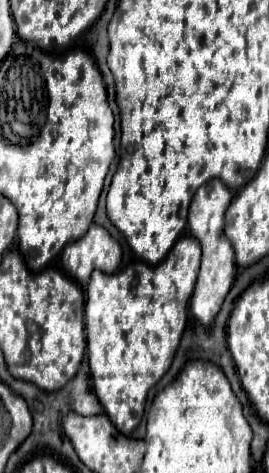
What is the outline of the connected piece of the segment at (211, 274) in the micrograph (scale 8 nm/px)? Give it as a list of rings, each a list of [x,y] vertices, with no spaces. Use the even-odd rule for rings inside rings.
[[[209,180],[207,184],[203,184],[191,202],[189,208],[189,234],[195,236],[201,242],[203,254],[201,254],[201,268],[197,274],[197,282],[195,282],[195,290],[191,296],[191,314],[197,322],[201,322],[203,326],[211,326],[225,294],[229,292],[233,278],[235,278],[235,254],[233,254],[233,246],[229,242],[229,238],[225,236],[225,210],[231,204],[231,190],[221,182],[221,180]]]

